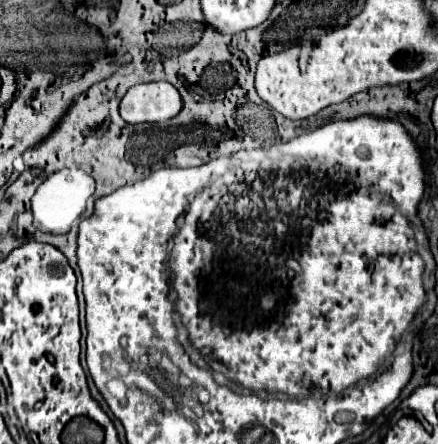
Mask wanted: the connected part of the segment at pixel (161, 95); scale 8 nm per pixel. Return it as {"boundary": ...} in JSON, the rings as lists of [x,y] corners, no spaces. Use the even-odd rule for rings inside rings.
{"boundary":[[[152,81],[134,85],[120,101],[120,115],[128,123],[156,123],[176,117],[184,103],[174,85]]]}

